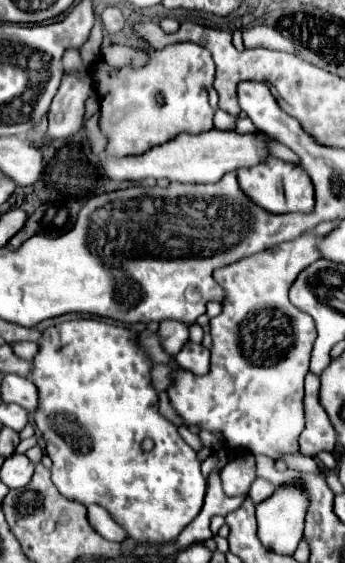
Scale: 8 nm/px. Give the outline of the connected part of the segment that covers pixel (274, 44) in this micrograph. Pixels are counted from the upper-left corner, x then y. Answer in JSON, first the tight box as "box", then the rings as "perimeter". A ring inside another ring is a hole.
{"box":[242,27,296,53],"perimeter":[[[252,27],[252,29],[244,29],[242,37],[244,37],[244,45],[246,47],[262,45],[262,47],[268,47],[268,49],[296,53],[296,47],[286,37],[282,37],[276,29],[272,29],[272,27]]]}

